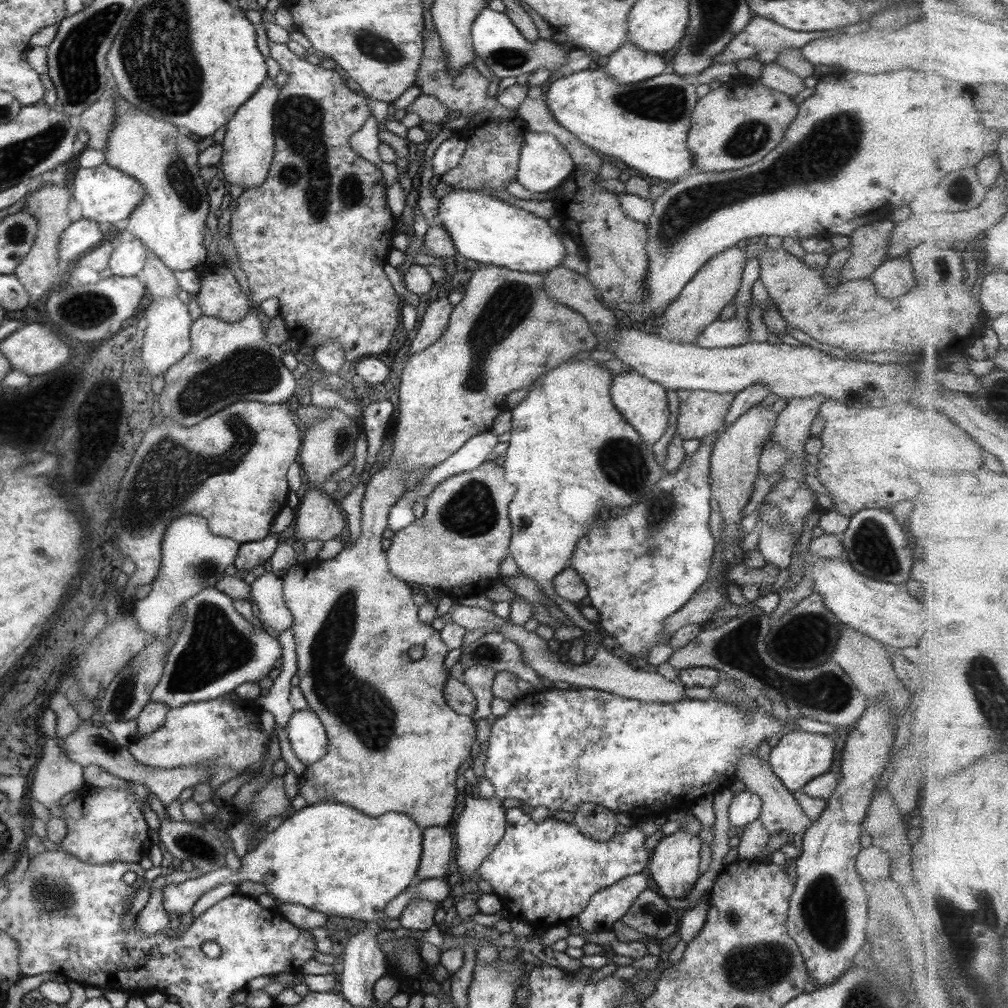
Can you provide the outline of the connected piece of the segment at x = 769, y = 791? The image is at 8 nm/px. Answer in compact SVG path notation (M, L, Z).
M756 749L737 760L735 776L744 782L744 791L749 790L760 797L761 813L759 818L770 835L777 835L784 830L792 833L797 838L802 836L813 823L796 802L793 792L783 785L783 782L775 775L769 763L758 756Z

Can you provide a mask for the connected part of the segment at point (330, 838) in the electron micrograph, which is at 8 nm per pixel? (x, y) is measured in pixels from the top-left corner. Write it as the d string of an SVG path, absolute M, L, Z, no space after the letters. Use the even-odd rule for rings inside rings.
M316 803L285 818L284 822L266 835L257 848L241 858L241 867L228 872L228 868L217 868L208 874L188 878L178 884L168 884L161 889L162 908L166 914L176 914L177 921L183 914L191 911L194 903L209 890L212 884L230 884L238 886L244 880L264 884L268 894L280 902L302 904L327 916L355 918L356 921L378 922L375 918L385 914L385 908L405 888L414 883L419 860L422 855L423 829L410 816L400 812L387 812L382 816L371 817L359 809L340 803Z

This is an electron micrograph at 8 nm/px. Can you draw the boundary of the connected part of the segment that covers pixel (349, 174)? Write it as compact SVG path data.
M269 41L268 48L270 48L269 57L273 58L289 76L286 85L281 88L272 114L276 142L275 154L269 173L260 186L244 190L236 199L237 207L232 213L230 236L237 248L239 269L245 272L251 288L252 298L257 304L268 300L268 298L277 298L280 301L280 316L284 319L291 338L295 339L298 344L317 348L328 341L340 343L343 346L346 361L349 362L358 358L378 357L388 350L390 342L395 338L396 328L401 325L398 304L402 301L383 269L392 249L392 238L395 236L396 228L396 218L391 214L386 204L385 179L382 176L382 171L375 164L358 156L350 146L350 136L364 126L364 122L372 116L372 109L368 107L368 100L366 100L364 94L357 92L357 90L352 91L334 69L324 69L320 65L314 65L306 61L306 58L301 59L292 50L288 49L286 43Z

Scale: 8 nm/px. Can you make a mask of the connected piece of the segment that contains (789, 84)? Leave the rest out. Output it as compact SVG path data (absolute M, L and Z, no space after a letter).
M775 61L763 63L760 81L762 85L782 92L793 99L806 88L804 80L788 72Z

